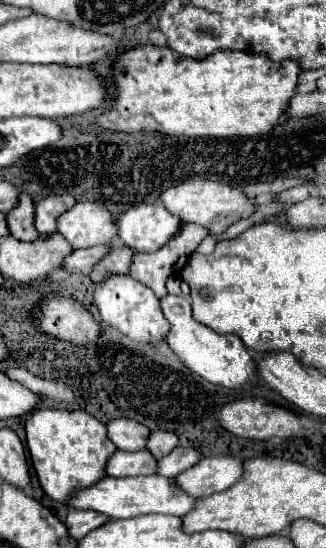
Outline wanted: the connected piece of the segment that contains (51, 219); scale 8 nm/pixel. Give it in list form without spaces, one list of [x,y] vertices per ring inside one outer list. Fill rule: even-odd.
[[[61,194],[61,196],[47,196],[41,202],[35,204],[35,228],[41,234],[51,234],[57,232],[55,226],[55,218],[59,214],[63,214],[67,208],[71,208],[75,204],[75,200],[69,194]]]

